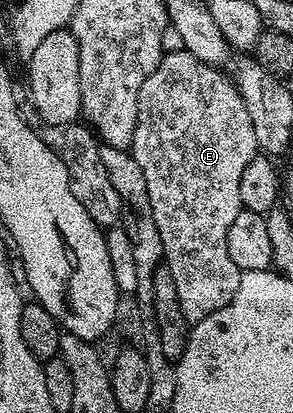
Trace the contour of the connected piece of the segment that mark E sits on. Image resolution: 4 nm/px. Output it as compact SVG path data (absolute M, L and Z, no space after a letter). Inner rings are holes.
M167 51L158 68L140 86L136 130L130 148L136 162L140 162L140 170L144 170L148 202L152 202L156 230L160 230L164 266L172 270L184 318L193 322L216 314L220 306L228 306L232 294L236 294L236 286L240 286L242 272L228 255L228 229L236 214L244 210L240 202L240 178L260 149L248 106L244 106L244 98L240 98L240 90L229 75L223 69L200 62L190 52L177 51Z

